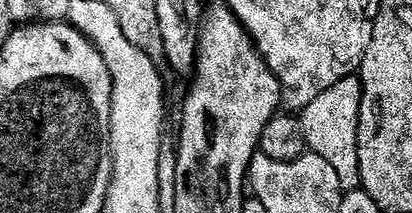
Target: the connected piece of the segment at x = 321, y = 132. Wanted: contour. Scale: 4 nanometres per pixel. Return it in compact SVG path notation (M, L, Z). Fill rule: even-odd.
M358 76L341 79L341 83L333 83L329 91L321 91L313 103L301 110L306 148L310 152L321 155L325 163L337 171L337 179L341 179L344 191L360 188L359 160L357 159L357 131L361 115L361 99L363 98L363 82Z

